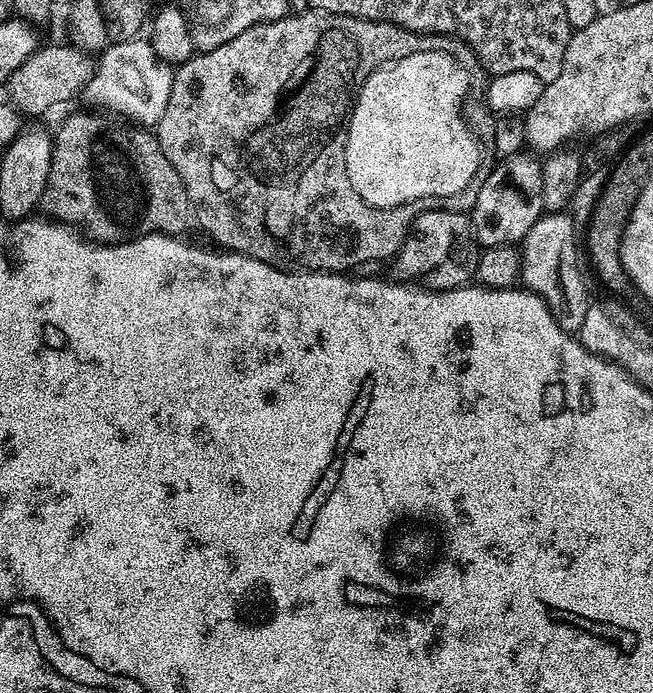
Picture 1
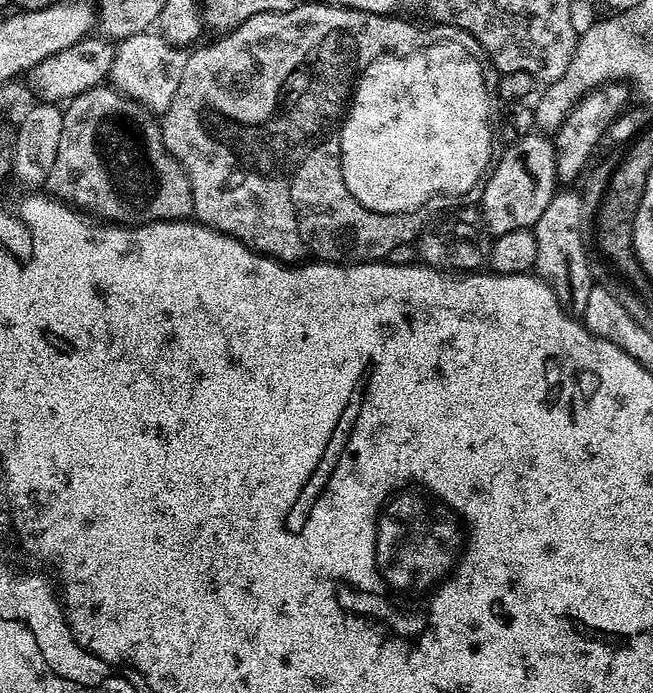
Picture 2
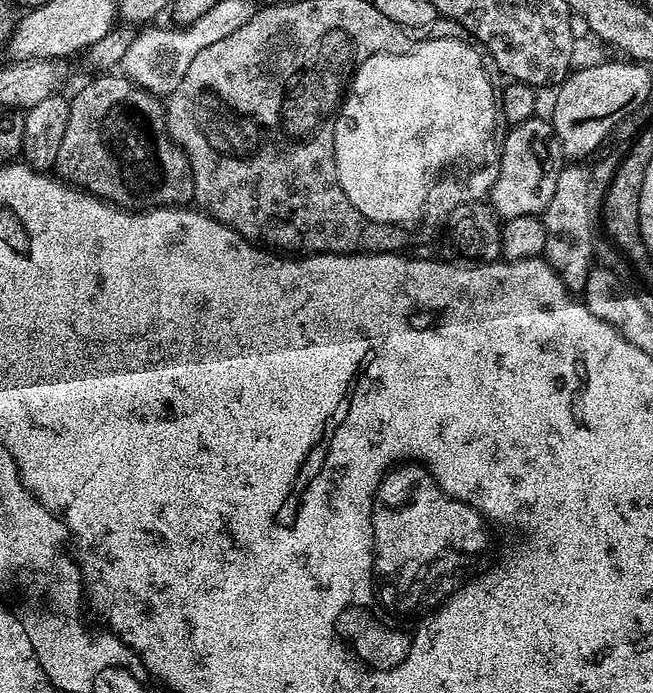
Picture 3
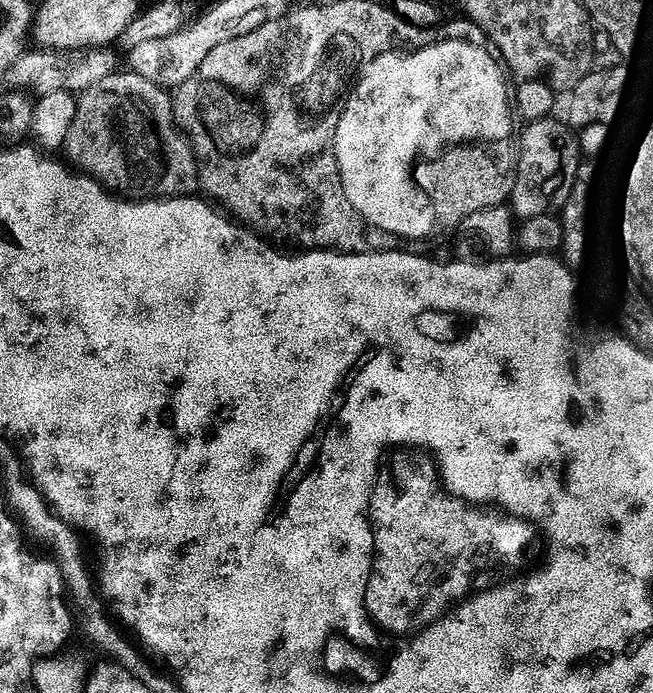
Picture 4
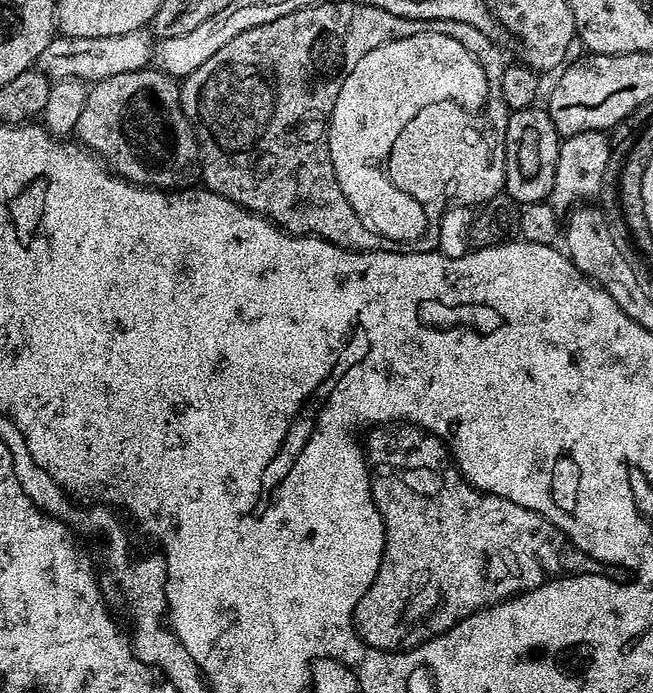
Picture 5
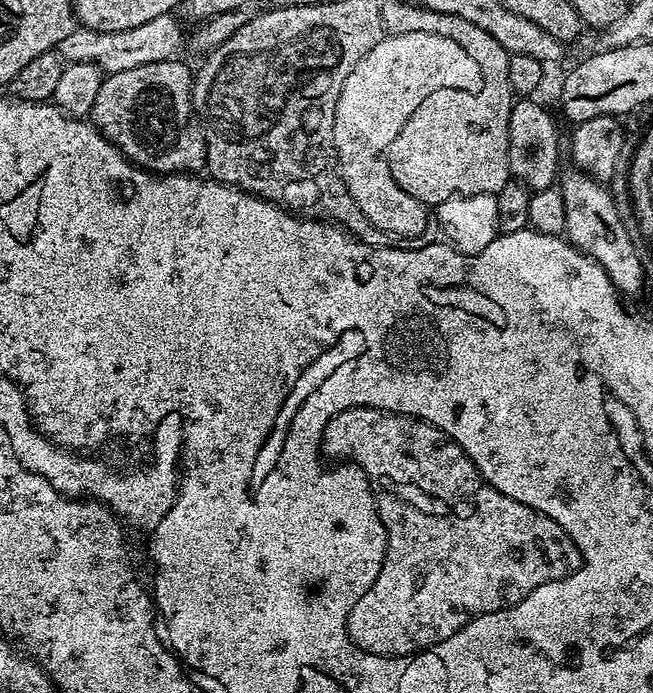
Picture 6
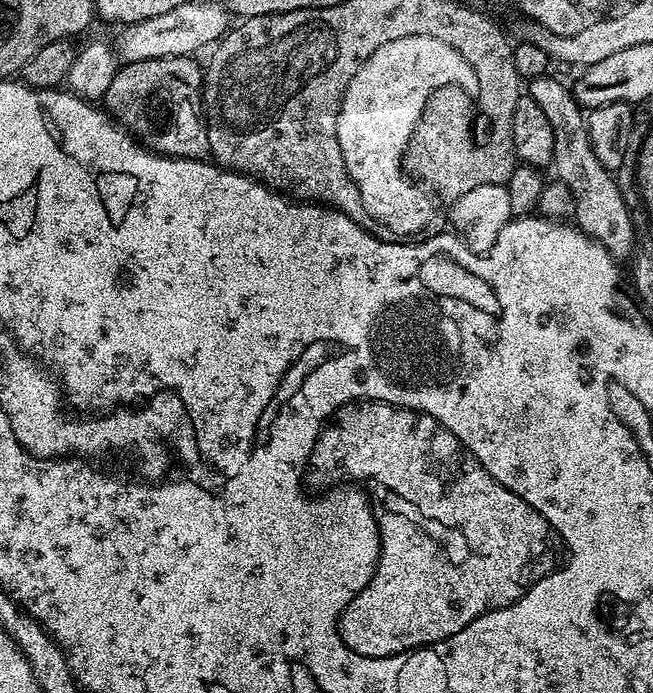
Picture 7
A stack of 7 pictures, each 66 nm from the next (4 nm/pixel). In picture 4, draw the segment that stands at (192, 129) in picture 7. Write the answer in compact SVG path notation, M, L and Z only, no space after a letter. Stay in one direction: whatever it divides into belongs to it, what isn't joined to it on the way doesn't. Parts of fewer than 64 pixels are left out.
M131 70L111 72L76 96L74 122L70 122L70 134L66 134L62 152L68 155L69 165L77 164L83 175L92 177L121 198L154 200L161 196L190 196L200 188L196 156L188 137L176 127L169 89Z

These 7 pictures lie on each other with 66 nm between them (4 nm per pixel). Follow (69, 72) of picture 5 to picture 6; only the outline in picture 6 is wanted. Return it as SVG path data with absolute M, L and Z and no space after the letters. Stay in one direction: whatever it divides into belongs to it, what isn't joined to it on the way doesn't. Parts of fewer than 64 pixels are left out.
M175 15L150 18L150 22L142 22L142 26L134 26L130 30L117 32L96 32L92 28L77 27L58 45L63 60L69 64L97 64L101 72L121 72L134 70L134 66L146 66L146 62L162 62L171 60L180 48L181 21Z

